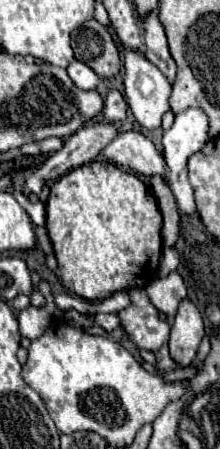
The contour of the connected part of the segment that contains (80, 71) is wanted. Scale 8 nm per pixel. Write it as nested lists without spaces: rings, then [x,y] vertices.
[[[72,61],[68,65],[68,75],[80,89],[96,89],[100,81],[100,77],[82,61]]]

